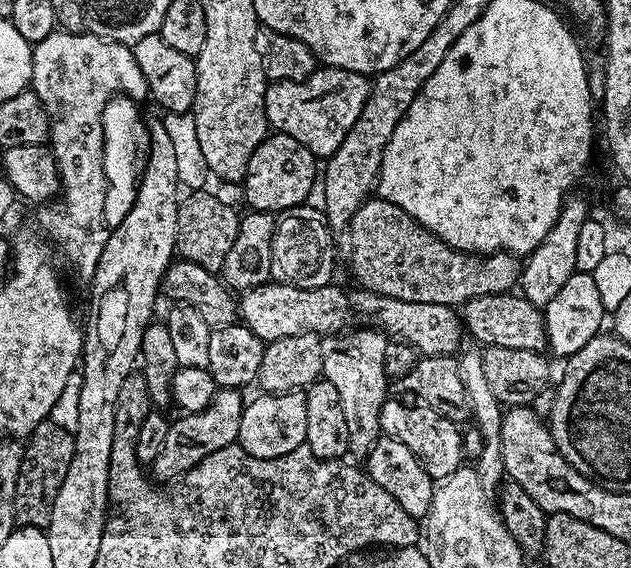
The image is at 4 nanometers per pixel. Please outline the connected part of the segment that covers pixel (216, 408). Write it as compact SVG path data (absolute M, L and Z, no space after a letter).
M236 388L217 389L214 400L210 400L205 410L193 414L181 413L177 422L169 421L162 452L158 452L158 456L150 463L151 477L156 480L179 480L188 470L203 464L206 456L218 452L218 448L233 445L240 436L242 412L246 405L246 398L240 394L243 393Z

